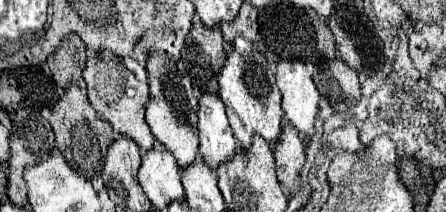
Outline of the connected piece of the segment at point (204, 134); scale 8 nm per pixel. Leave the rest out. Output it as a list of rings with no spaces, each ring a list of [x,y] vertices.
[[[203,92],[199,96],[197,118],[199,154],[205,158],[211,170],[217,170],[217,166],[229,160],[237,150],[237,142],[233,138],[221,98],[217,94]]]

